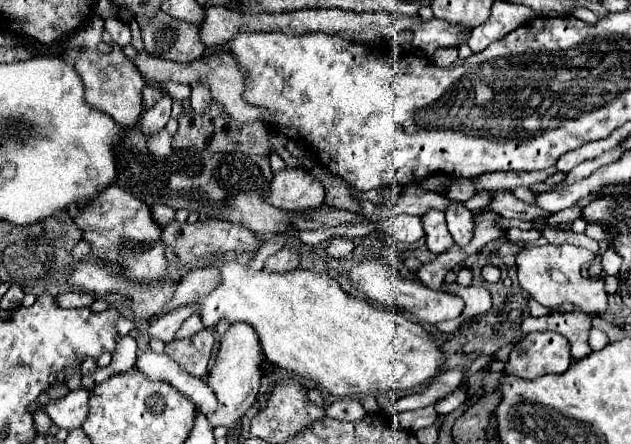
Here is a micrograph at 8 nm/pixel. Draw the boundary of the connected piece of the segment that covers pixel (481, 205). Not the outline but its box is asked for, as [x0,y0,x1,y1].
[465,191,489,213]

